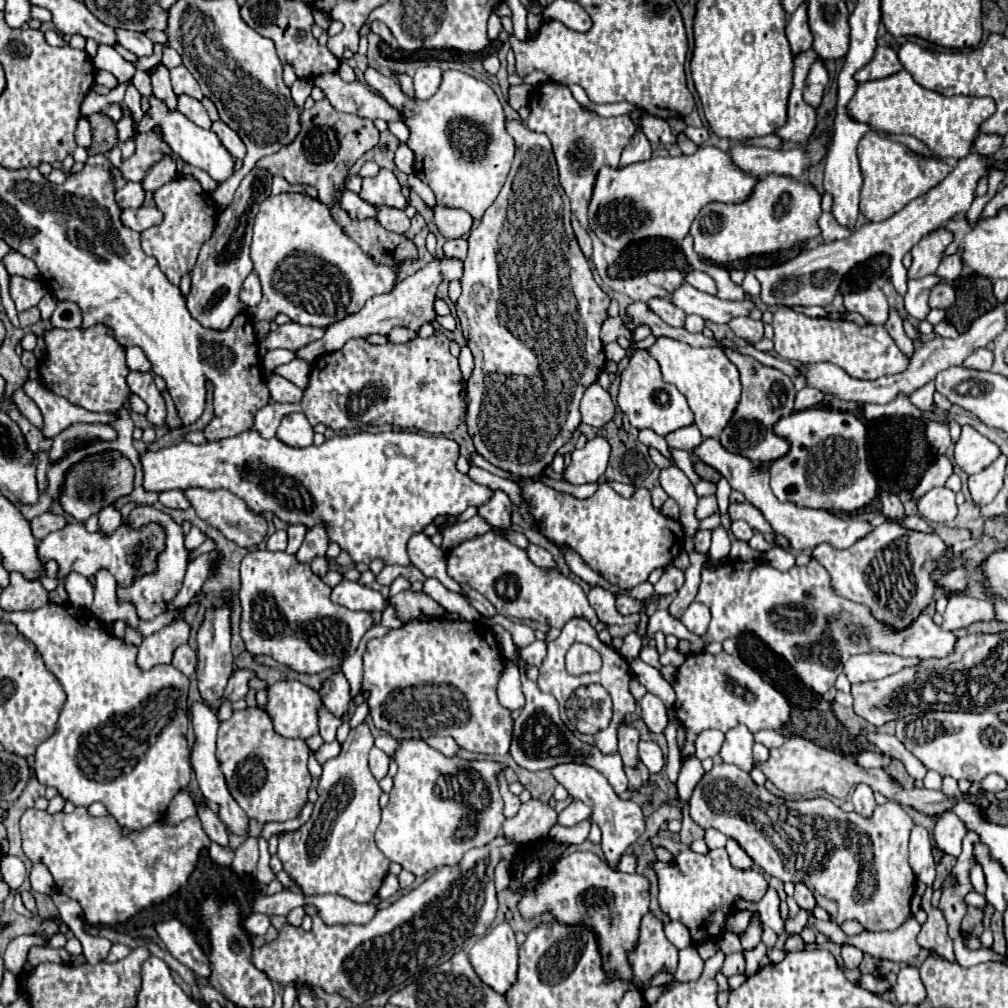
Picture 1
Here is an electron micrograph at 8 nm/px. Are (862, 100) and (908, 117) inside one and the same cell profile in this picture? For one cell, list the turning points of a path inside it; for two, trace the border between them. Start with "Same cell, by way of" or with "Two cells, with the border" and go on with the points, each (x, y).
Same cell, by way of (878, 108)

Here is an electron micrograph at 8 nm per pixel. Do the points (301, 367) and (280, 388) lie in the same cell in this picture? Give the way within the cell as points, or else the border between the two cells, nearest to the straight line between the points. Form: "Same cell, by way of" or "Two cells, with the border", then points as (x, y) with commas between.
Two cells, with the border (274, 374), (287, 378), (289, 381), (291, 381), (291, 383), (297, 385), (299, 389), (304, 390)

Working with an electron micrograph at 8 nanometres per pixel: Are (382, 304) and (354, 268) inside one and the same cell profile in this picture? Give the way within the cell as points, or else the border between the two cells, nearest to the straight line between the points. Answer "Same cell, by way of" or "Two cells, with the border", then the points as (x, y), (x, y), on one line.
Two cells, with the border (361, 309), (371, 297), (390, 293), (390, 290), (393, 290), (394, 287)

